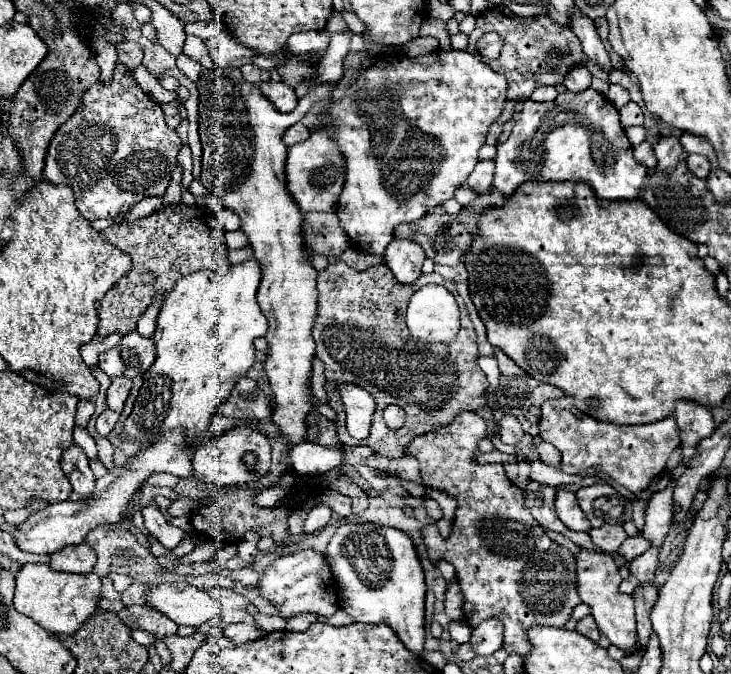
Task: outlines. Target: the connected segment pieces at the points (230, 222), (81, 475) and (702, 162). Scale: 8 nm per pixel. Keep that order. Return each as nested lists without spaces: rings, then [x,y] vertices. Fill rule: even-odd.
[[[222,209],[222,211],[218,213],[218,219],[222,221],[222,225],[224,225],[226,231],[236,231],[236,229],[240,229],[240,217],[238,217],[234,211],[230,211],[230,209]]]
[[[76,443],[70,445],[68,449],[64,449],[64,453],[62,453],[62,471],[68,477],[72,489],[78,495],[82,495],[82,499],[92,497],[94,475],[90,471],[86,453]]]
[[[688,157],[688,169],[696,177],[706,179],[706,175],[710,175],[710,161],[706,157]]]

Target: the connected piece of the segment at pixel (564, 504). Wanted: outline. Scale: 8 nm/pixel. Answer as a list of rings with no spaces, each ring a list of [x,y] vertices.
[[[564,487],[556,489],[556,513],[558,513],[560,521],[574,531],[588,531],[590,529],[590,521],[586,521],[586,515],[578,507],[576,495]]]

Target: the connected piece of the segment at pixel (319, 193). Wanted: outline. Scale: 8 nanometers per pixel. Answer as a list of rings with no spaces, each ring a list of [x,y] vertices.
[[[318,129],[308,141],[288,147],[286,159],[286,187],[290,197],[302,211],[330,211],[336,207],[344,185],[344,161],[334,145],[332,129]]]

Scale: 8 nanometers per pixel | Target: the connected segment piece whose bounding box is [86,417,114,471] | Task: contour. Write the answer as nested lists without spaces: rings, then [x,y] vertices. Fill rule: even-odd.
[[[90,417],[86,429],[88,429],[88,433],[94,437],[94,441],[96,441],[96,445],[98,445],[98,457],[100,457],[100,461],[106,465],[108,471],[112,471],[112,469],[114,469],[114,465],[112,465],[114,447],[112,447],[112,443],[110,443],[106,437],[100,437],[100,435],[96,433],[96,429],[94,429],[94,421],[96,421],[96,417]]]

